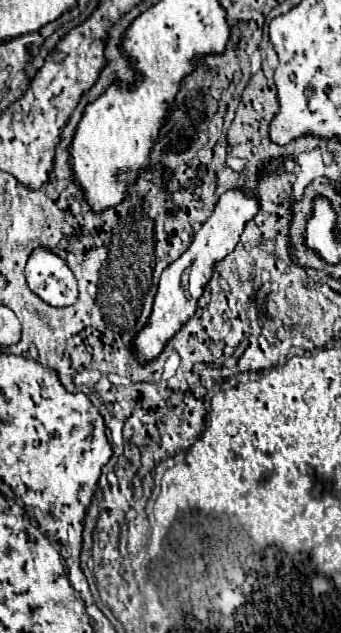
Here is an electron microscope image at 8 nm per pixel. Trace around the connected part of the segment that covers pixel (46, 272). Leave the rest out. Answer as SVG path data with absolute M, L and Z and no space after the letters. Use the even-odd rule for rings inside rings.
M37 247L27 263L29 289L53 307L67 307L77 301L77 279L69 265L47 247Z

